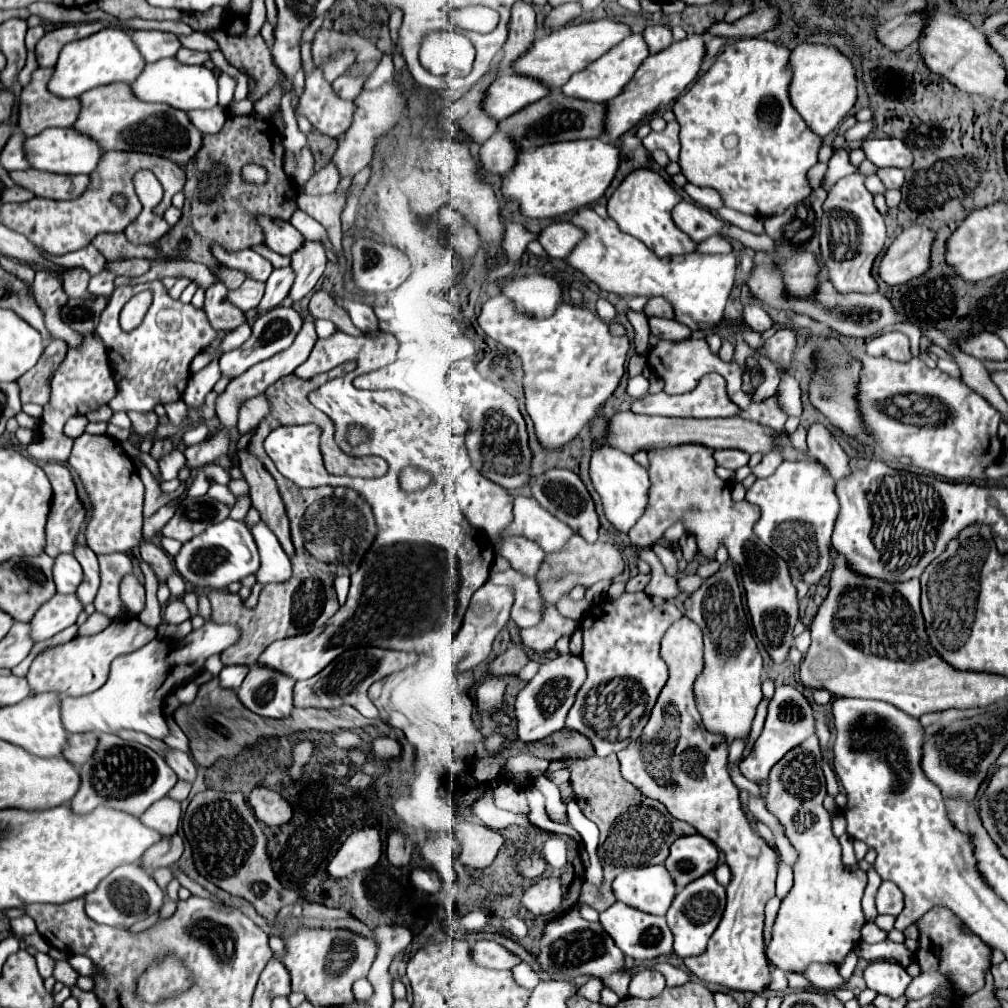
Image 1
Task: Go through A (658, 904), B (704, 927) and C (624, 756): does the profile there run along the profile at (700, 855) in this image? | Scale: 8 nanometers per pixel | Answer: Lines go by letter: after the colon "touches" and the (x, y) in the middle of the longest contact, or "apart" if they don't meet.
A: touches (671, 875)
B: touches (694, 879)
C: touches (709, 839)

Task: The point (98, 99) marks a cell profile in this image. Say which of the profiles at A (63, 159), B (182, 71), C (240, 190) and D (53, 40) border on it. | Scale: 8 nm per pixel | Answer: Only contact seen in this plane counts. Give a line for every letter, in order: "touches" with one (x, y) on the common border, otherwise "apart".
A: touches (90, 136)
B: touches (155, 101)
C: touches (198, 151)
D: apart

